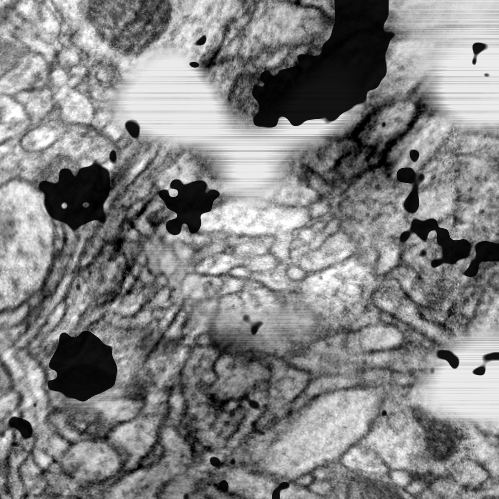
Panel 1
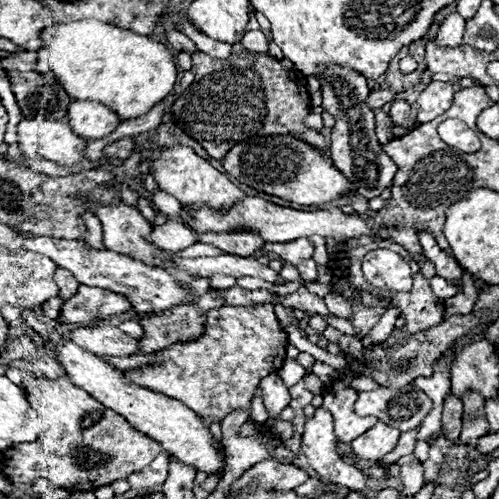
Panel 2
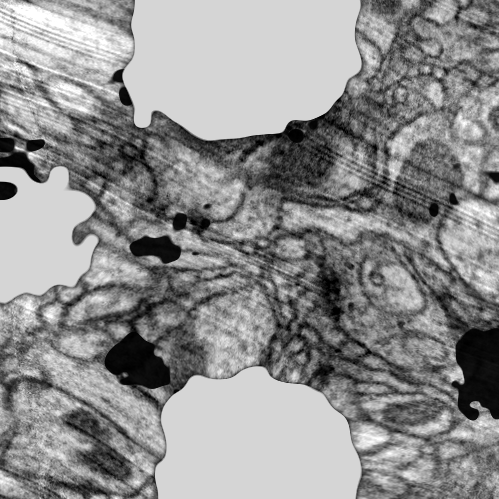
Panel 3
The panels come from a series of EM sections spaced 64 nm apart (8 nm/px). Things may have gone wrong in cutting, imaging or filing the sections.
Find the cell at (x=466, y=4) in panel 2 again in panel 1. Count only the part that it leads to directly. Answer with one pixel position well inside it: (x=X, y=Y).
(x=49, y=28)

